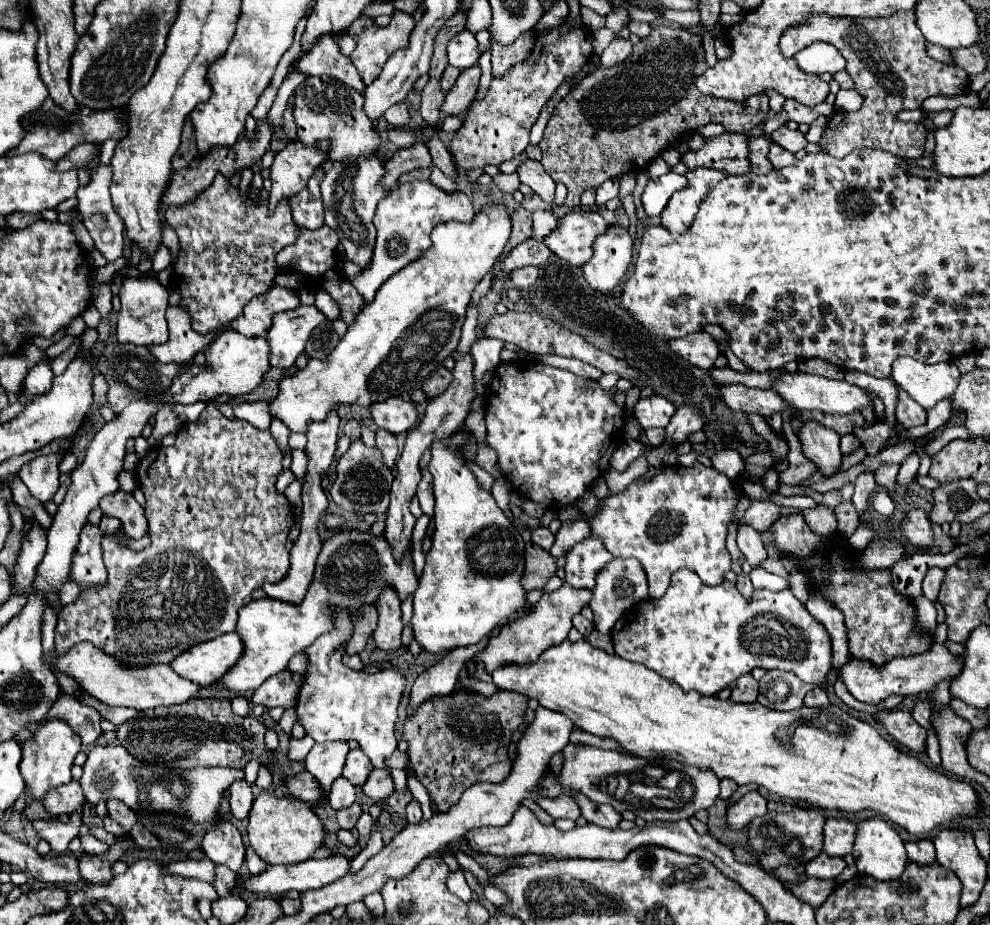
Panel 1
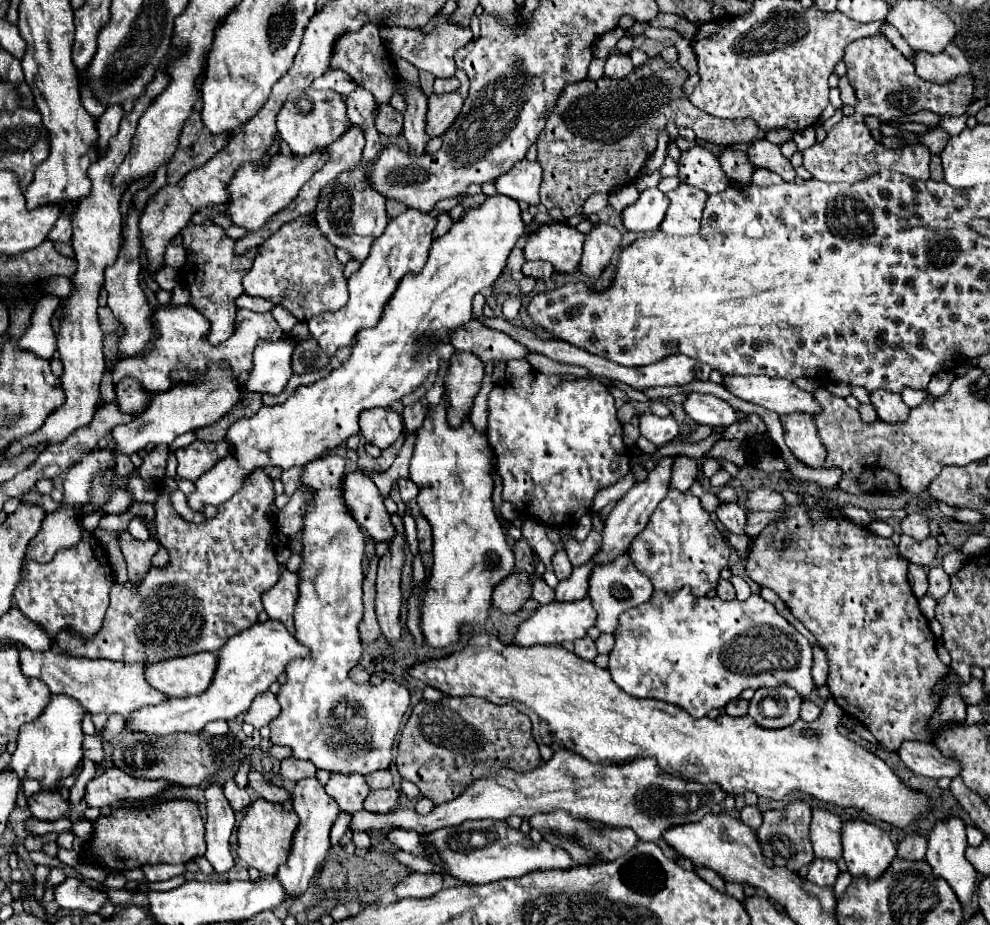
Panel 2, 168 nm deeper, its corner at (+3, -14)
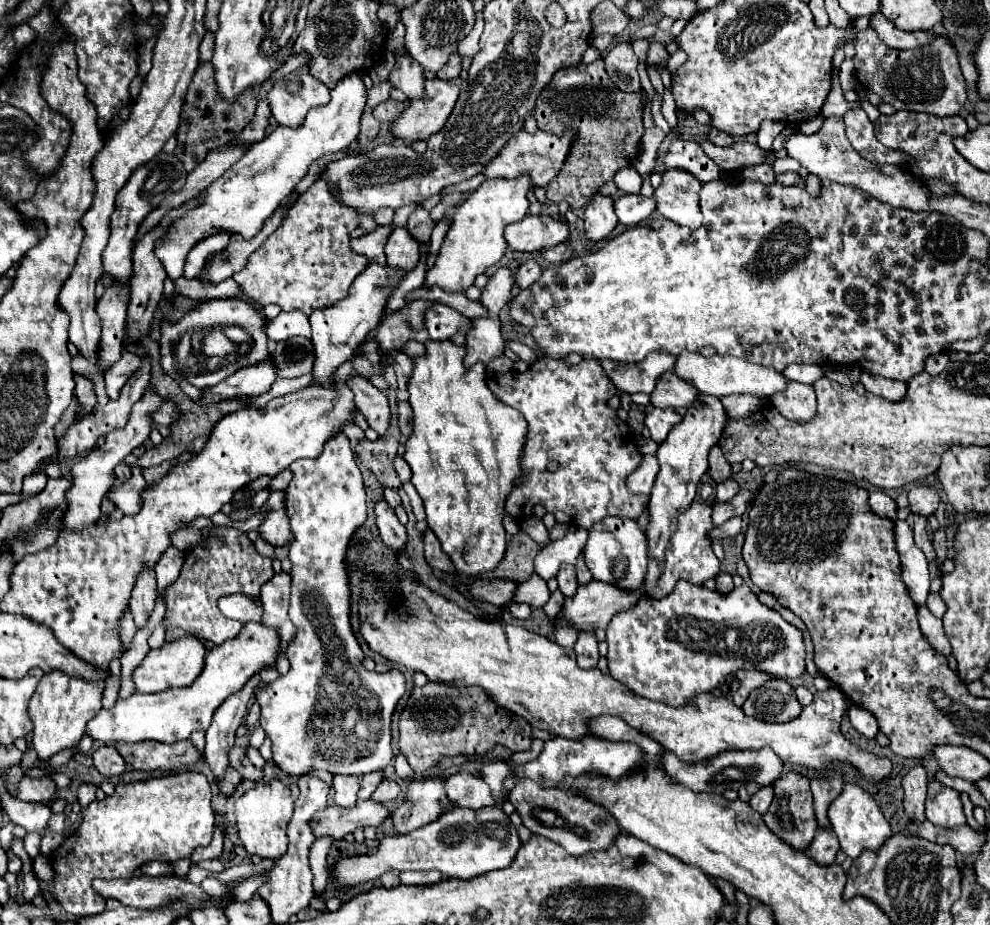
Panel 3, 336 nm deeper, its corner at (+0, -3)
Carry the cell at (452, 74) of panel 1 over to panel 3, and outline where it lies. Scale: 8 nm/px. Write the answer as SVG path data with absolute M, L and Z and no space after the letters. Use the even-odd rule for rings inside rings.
M453 53L449 57L449 61L443 65L443 69L437 73L437 77L439 79L455 79L455 77L459 77L459 73L461 73L461 55Z

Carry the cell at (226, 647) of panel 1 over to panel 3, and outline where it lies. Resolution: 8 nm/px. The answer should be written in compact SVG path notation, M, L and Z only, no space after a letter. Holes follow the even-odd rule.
M183 637L173 643L165 643L159 649L151 649L141 665L133 671L133 683L139 693L159 693L171 687L187 687L201 673L205 663L205 645L195 637Z

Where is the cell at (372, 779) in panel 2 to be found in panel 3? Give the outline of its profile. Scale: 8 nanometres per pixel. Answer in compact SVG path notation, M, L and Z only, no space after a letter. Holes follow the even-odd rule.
M379 771L379 773L369 773L369 775L365 775L365 777L361 779L361 789L359 789L357 797L359 797L359 799L369 799L369 797L373 795L373 791L377 789L377 785L381 783L381 779L383 779L383 773L381 773L381 771Z

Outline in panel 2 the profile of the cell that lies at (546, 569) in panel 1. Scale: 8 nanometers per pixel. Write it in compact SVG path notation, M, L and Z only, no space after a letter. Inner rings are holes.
M514 572L502 580L494 592L494 606L502 612L518 612L532 598L532 580L526 572Z

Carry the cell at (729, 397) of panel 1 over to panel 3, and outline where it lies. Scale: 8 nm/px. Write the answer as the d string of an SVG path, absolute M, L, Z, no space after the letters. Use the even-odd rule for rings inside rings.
M663 373L651 393L651 405L657 409L677 409L695 405L699 393L691 393L683 381L675 381L671 373Z

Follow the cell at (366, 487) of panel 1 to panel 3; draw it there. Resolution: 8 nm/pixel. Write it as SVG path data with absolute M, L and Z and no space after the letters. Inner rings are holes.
M381 499L379 505L375 505L375 515L377 515L377 527L383 543L395 553L403 551L407 545L407 531L395 517L393 509L385 503L385 499Z

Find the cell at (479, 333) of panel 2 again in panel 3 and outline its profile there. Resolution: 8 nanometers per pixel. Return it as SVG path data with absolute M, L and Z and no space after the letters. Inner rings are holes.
M441 303L431 305L431 307L425 311L423 321L425 321L425 327L427 327L429 337L431 337L431 339L437 339L437 341L449 339L449 337L453 337L457 331L467 333L467 331L471 329L471 321L469 321L467 317L463 317L463 315L457 313L455 309L447 307L447 305L441 305Z

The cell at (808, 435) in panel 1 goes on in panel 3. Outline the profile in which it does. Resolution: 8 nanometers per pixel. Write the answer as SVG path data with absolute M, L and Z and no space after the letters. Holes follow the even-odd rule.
M787 381L787 389L771 395L771 403L791 421L809 421L817 409L813 385L799 381Z

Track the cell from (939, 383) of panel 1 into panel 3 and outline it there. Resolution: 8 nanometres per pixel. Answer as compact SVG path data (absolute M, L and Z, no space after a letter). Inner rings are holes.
M947 353L929 355L929 357L925 359L925 371L927 371L929 375L939 375L939 373L945 369L947 363L949 363L949 355L947 355Z

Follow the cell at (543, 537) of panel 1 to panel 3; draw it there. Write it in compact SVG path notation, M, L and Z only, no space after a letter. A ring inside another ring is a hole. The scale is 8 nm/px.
M563 565L557 573L557 583L559 583L559 591L565 597L573 597L577 593L577 577L575 577L575 567L573 565Z

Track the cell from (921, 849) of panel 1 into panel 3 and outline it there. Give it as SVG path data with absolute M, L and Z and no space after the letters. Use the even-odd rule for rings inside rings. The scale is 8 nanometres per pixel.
M915 765L905 777L903 777L903 807L905 813L911 815L913 821L921 823L925 821L925 811L923 811L923 803L927 797L927 769L923 765Z

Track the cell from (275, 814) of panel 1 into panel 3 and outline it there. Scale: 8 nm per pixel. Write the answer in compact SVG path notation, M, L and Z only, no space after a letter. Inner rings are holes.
M281 781L257 783L257 787L245 791L235 799L235 815L239 839L251 855L259 855L263 859L279 859L287 851L287 823L293 817L293 799L291 789Z

